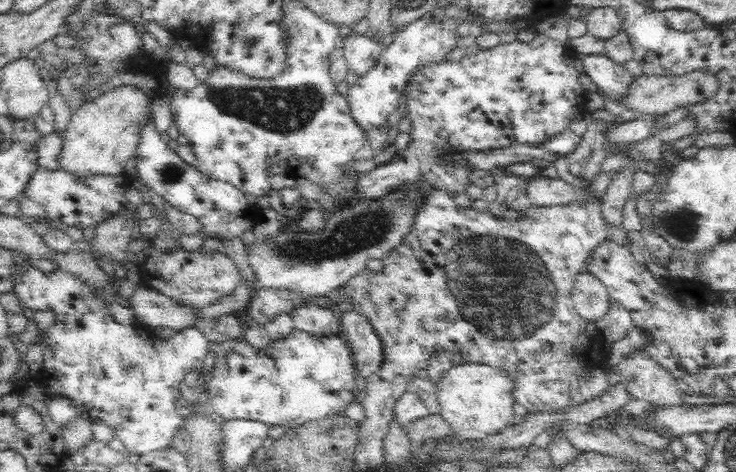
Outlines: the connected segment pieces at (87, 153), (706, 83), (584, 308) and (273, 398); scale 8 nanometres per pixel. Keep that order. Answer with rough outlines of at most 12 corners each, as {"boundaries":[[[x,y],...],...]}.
{"boundaries":[[[146,95],[76,99],[58,169],[81,181],[124,175]],[[707,68],[674,76],[643,74],[627,104],[639,113],[677,115],[713,99]],[[594,276],[576,278],[573,306],[587,323],[610,310],[607,288]],[[342,338],[216,342],[221,421],[342,417],[358,371]]]}

